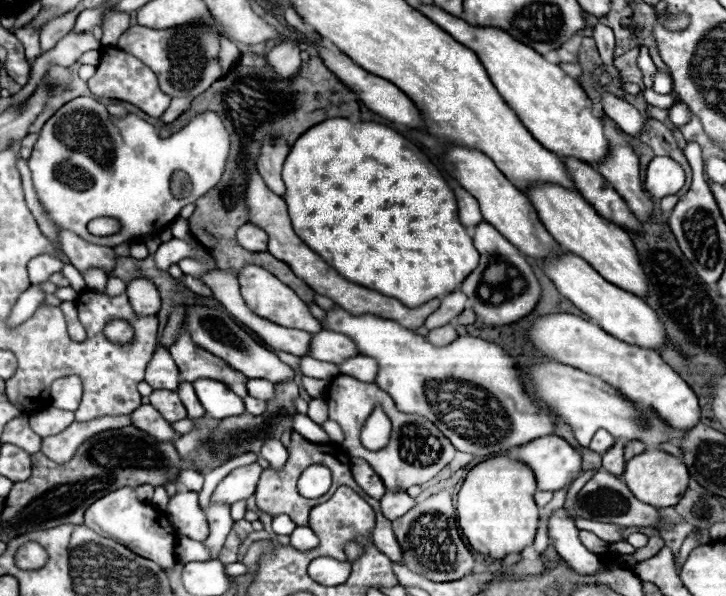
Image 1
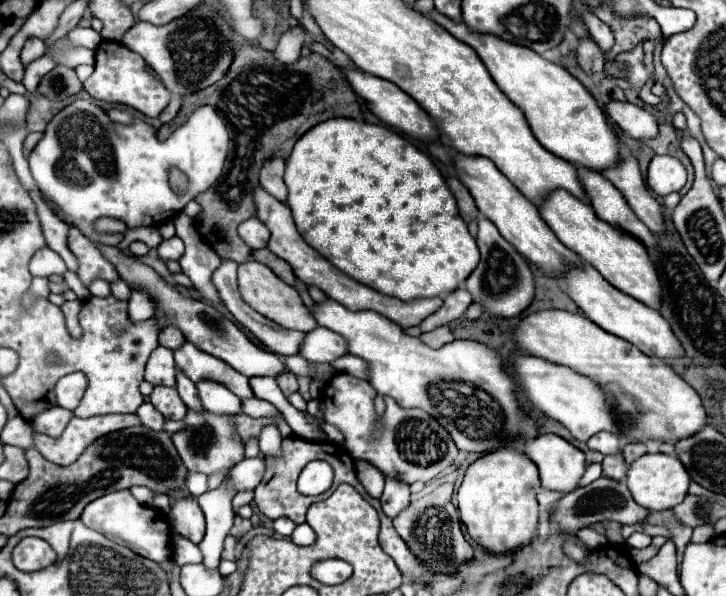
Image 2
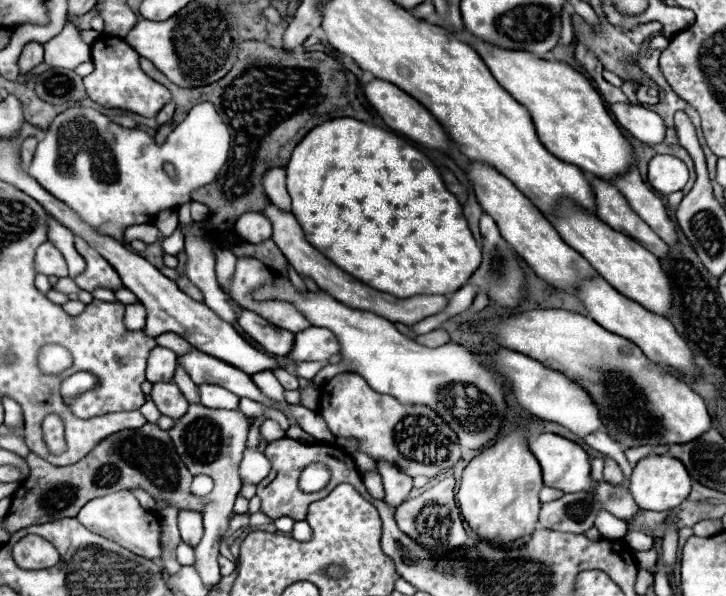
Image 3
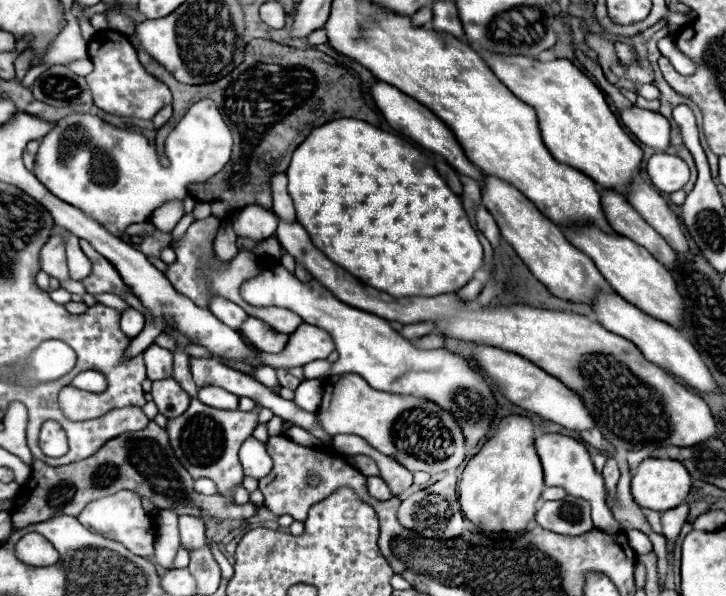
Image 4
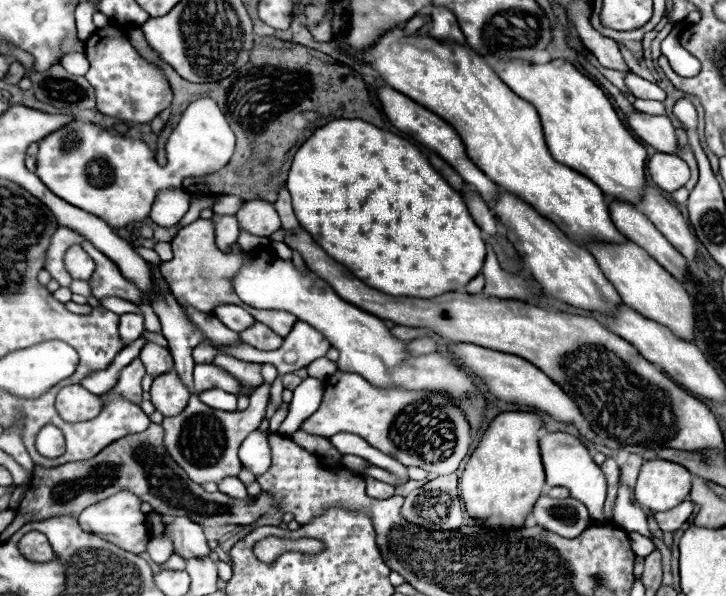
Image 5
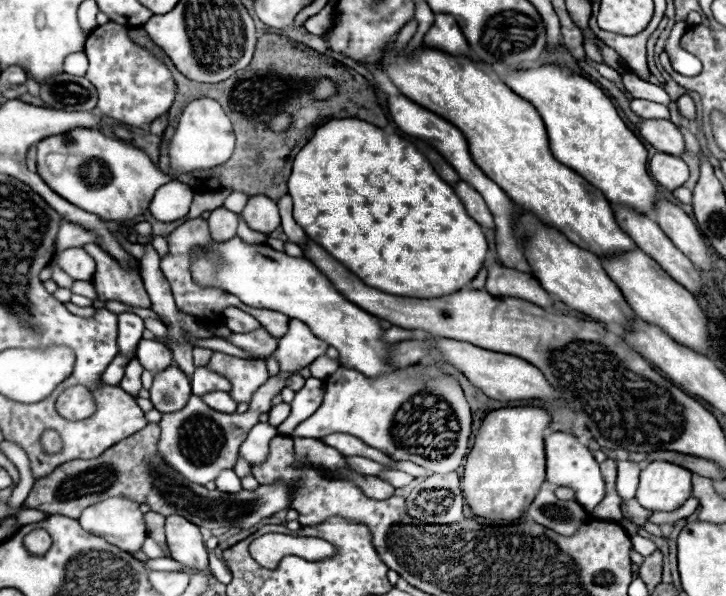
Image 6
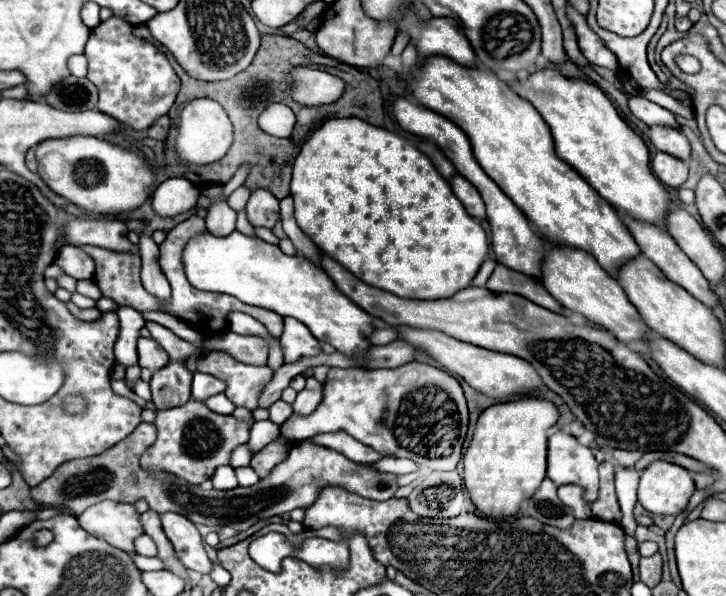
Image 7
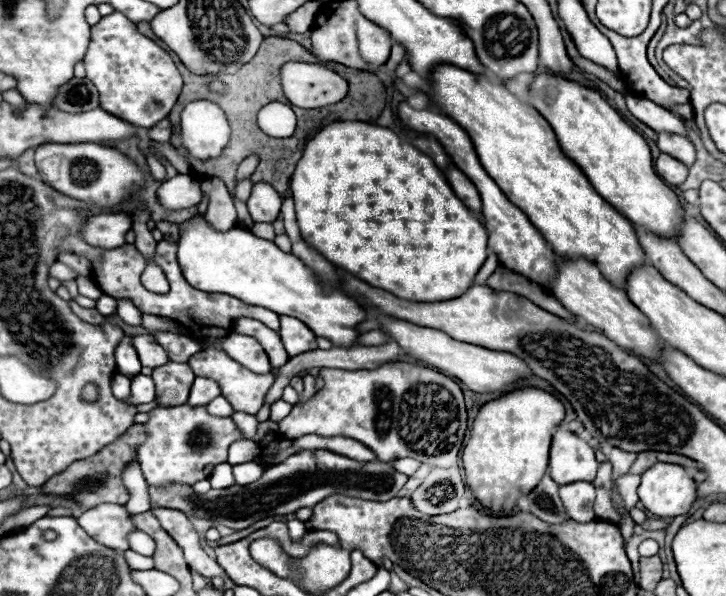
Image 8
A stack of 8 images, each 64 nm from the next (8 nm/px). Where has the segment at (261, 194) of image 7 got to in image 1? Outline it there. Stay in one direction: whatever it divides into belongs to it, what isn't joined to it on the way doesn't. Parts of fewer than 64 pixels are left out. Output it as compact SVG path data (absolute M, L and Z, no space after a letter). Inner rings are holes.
M244 224L238 228L238 244L250 252L264 252L268 246L268 234L258 226Z

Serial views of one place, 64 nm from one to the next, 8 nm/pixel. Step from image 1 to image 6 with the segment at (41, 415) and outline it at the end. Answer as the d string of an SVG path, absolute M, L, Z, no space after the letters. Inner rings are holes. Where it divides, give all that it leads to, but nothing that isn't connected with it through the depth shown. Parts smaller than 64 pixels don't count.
M46 430L42 434L42 442L40 444L44 446L44 452L48 452L48 454L56 454L56 450L62 450L62 440L56 434L56 430Z

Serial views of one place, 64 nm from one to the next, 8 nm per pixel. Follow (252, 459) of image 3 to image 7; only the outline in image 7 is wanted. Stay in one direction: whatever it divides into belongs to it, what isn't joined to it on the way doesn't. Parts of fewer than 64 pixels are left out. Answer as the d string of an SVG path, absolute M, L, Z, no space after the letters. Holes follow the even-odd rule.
M260 420L252 424L250 430L250 440L248 440L248 448L252 454L258 454L264 446L268 446L274 438L280 436L280 426L270 422L270 420Z

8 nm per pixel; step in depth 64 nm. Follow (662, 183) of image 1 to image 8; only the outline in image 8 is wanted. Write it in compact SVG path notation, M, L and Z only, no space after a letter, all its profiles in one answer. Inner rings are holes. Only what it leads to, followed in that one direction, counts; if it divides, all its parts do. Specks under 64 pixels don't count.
M660 154L654 162L654 168L658 172L658 176L666 182L666 184L672 184L672 186L678 186L686 180L688 176L688 166L682 164L680 160L668 156L668 154Z

